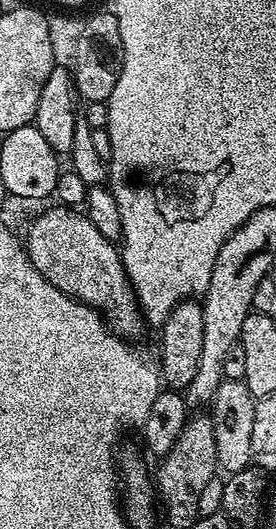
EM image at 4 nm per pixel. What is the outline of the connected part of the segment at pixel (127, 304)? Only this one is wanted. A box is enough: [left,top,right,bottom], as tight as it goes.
[24,205,144,337]

